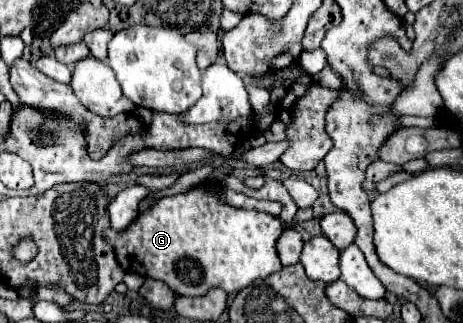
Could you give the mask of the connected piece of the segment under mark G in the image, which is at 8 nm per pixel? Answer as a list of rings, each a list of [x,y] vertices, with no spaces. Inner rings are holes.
[[[204,181],[184,193],[162,197],[126,229],[104,229],[104,241],[114,249],[124,271],[160,279],[184,297],[200,297],[214,287],[238,293],[248,283],[280,271],[282,263],[276,251],[276,241],[282,235],[280,219],[222,203],[216,193],[218,183]]]

